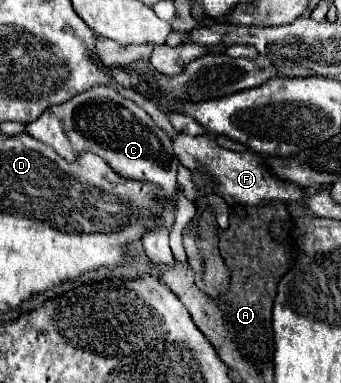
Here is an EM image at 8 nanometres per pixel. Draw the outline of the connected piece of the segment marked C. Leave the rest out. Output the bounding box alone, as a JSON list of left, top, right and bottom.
[27,86,179,194]

